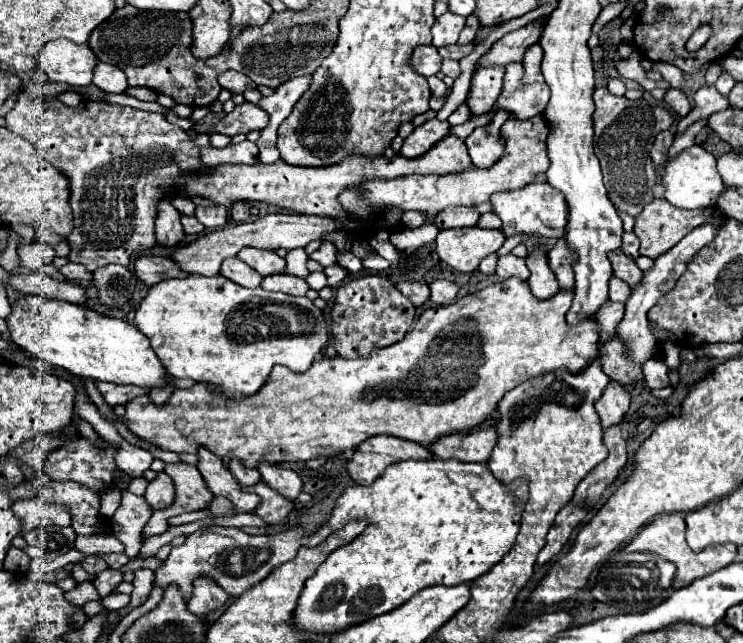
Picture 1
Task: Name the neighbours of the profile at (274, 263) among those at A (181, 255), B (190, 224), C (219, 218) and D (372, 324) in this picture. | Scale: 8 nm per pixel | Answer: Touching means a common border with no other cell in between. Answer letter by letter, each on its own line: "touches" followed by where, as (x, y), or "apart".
A: touches (254, 247)
B: apart
C: apart
D: apart

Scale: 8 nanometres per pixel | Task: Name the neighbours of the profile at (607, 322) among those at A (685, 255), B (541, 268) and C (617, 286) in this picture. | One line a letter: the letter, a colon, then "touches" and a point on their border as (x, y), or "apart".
A: touches (621, 319)
B: apart
C: touches (616, 301)

